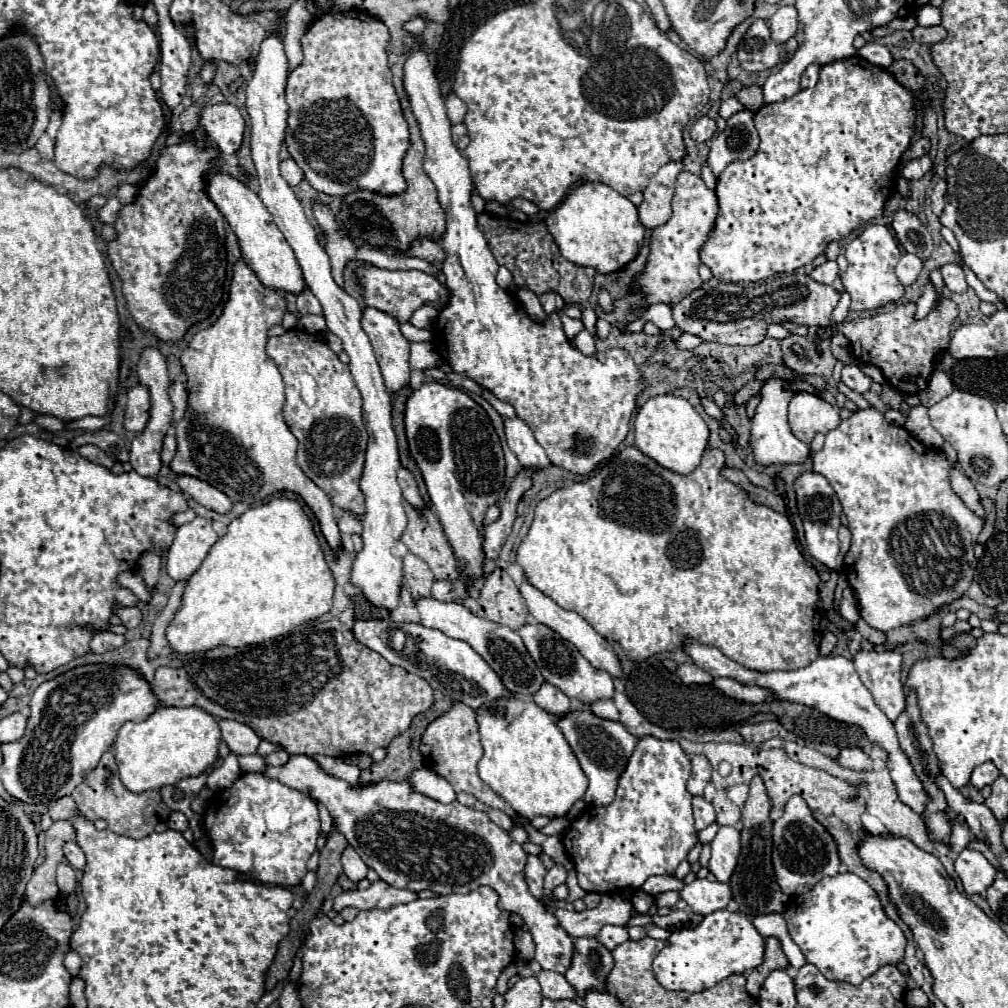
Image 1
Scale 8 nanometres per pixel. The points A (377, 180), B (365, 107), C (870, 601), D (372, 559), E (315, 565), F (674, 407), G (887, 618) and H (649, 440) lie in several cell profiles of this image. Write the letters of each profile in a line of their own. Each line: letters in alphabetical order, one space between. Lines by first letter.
A B
C G
D
E
F H

